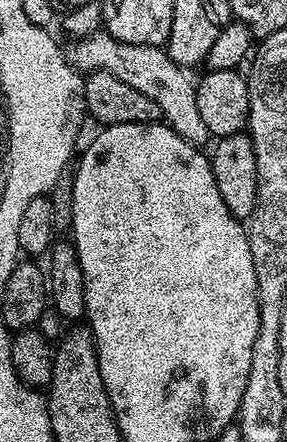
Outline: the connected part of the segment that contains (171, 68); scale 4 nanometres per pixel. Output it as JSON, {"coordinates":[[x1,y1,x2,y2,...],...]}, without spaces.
{"coordinates":[[103,30,76,39,73,44,69,48,69,59,80,73,108,72,121,78,121,82,129,82,133,90,141,90,145,98,153,98,153,102,157,102,162,119,173,131,181,134,181,138,196,146,206,145,209,133,205,122,201,122,201,113,197,111,196,81,193,76,191,80,192,73,173,62,171,55,162,47,121,42]]}

